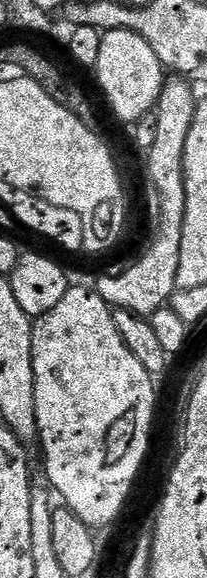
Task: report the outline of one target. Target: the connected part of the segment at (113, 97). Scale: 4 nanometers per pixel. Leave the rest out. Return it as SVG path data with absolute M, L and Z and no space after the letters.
M117 29L103 34L101 55L93 76L99 80L99 89L107 100L107 105L123 121L136 123L146 112L154 110L165 84L165 70L157 59L153 47L141 35L128 29Z

